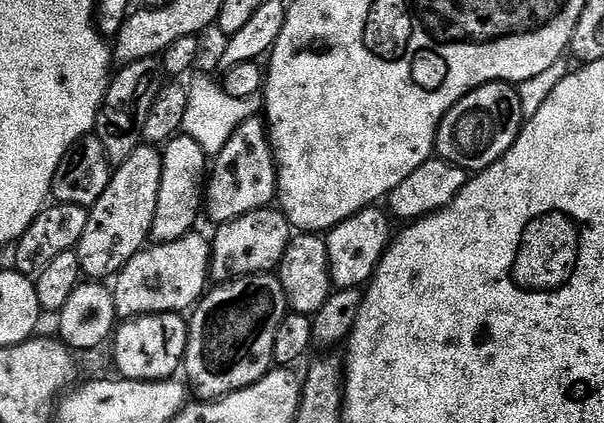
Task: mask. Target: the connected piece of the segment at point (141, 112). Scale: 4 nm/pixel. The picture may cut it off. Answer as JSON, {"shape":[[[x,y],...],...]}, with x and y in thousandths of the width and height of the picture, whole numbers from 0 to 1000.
{"shape":[[[240,135],[217,154],[204,154],[187,175],[159,288],[159,319],[166,338],[172,338],[172,357],[184,392],[202,390],[205,376],[212,376],[212,366],[219,366],[222,350],[232,340],[235,293],[245,272],[245,253],[252,253],[252,234],[262,222],[265,194],[270,189],[267,182],[272,182],[272,165],[252,135]]]}

